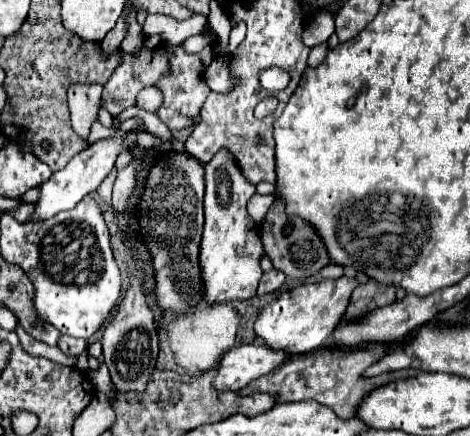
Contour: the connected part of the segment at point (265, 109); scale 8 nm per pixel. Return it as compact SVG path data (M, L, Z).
M273 96L266 97L257 104L254 111L255 117L261 119L264 116L274 113L277 108L277 105L278 102L274 101Z

